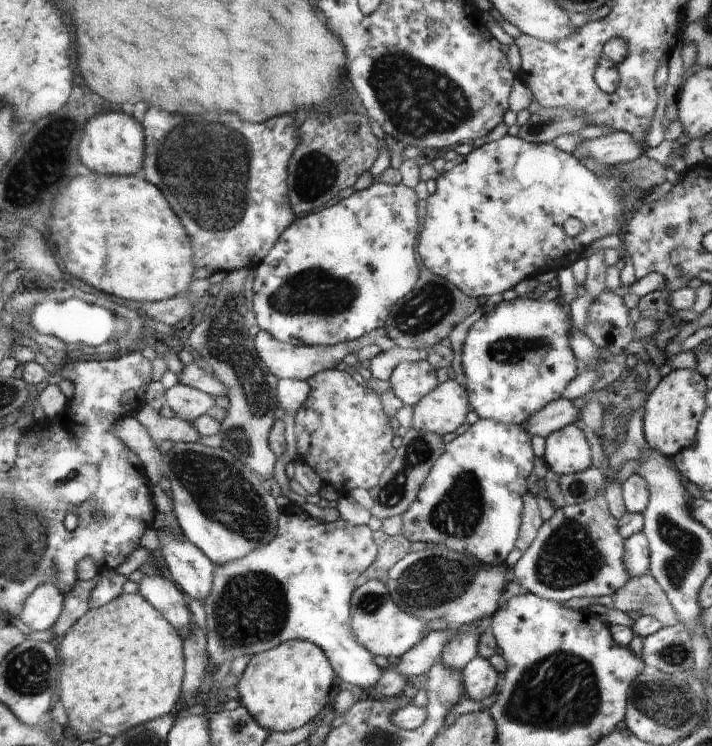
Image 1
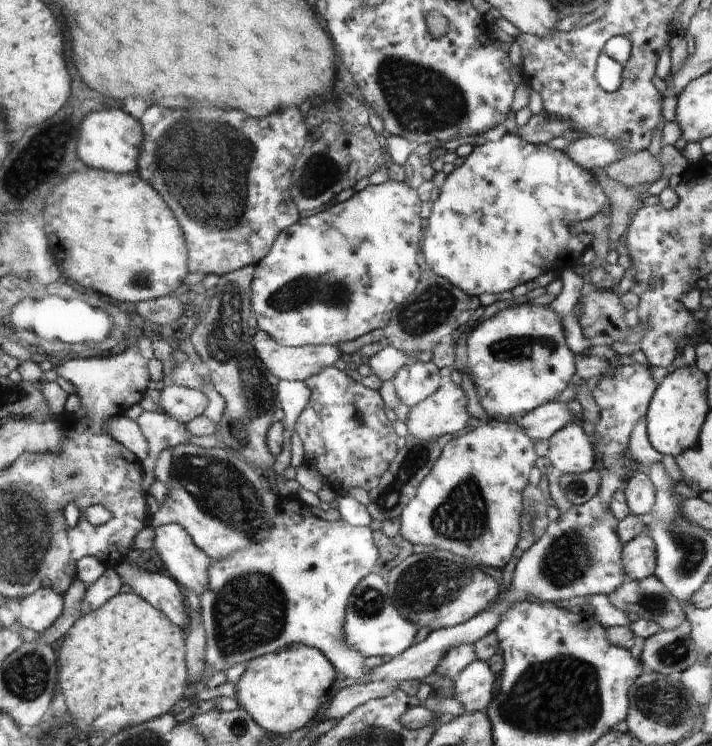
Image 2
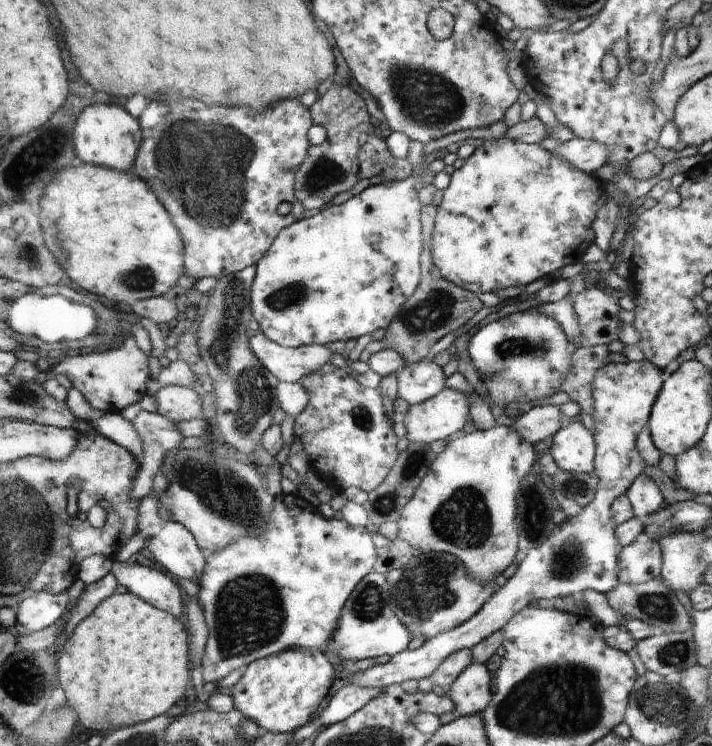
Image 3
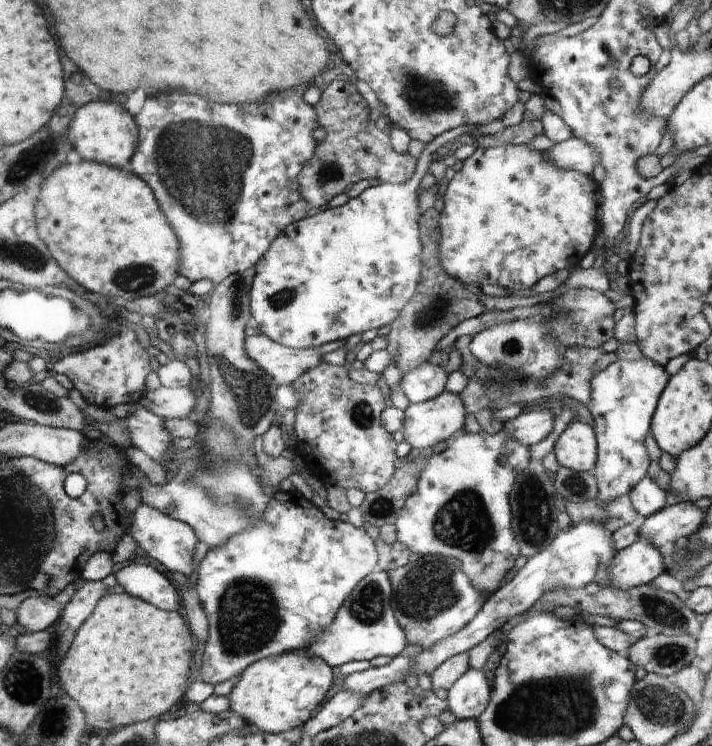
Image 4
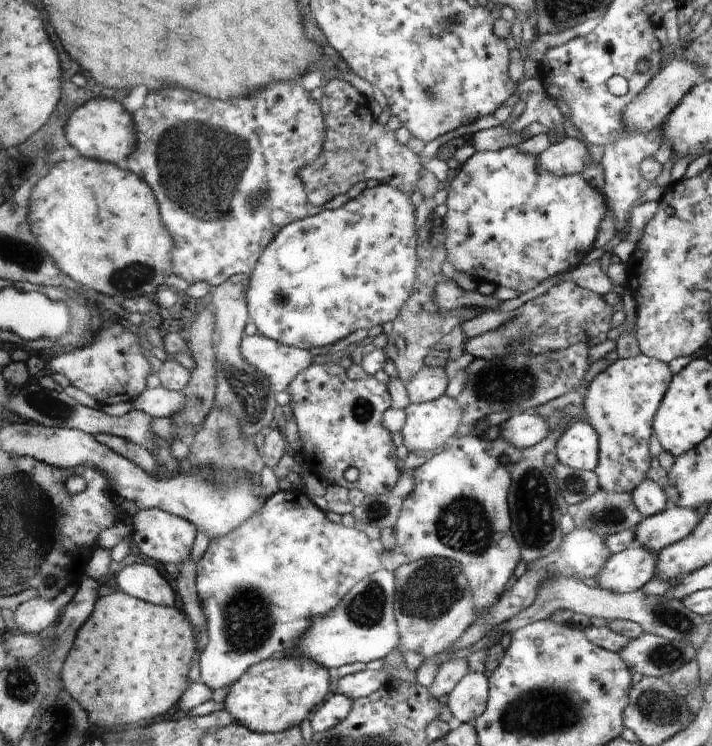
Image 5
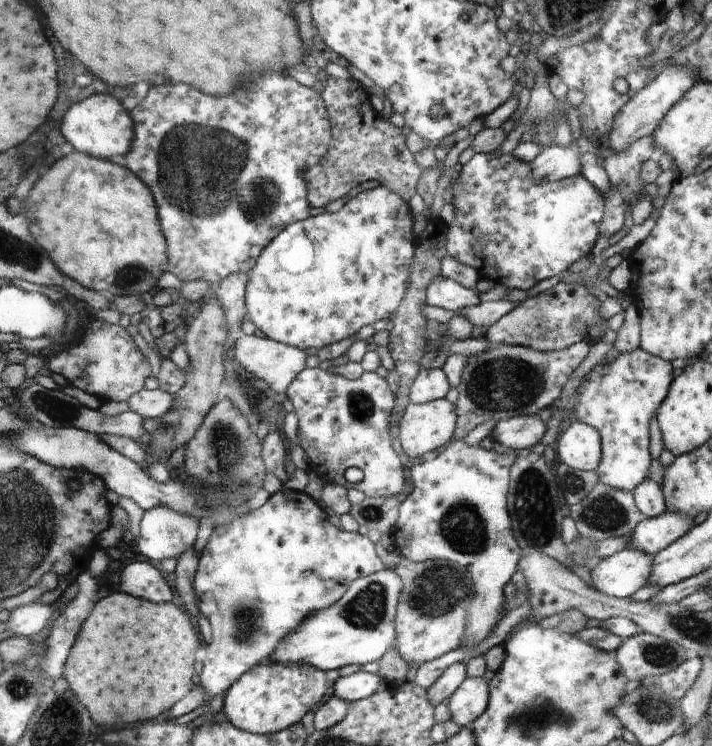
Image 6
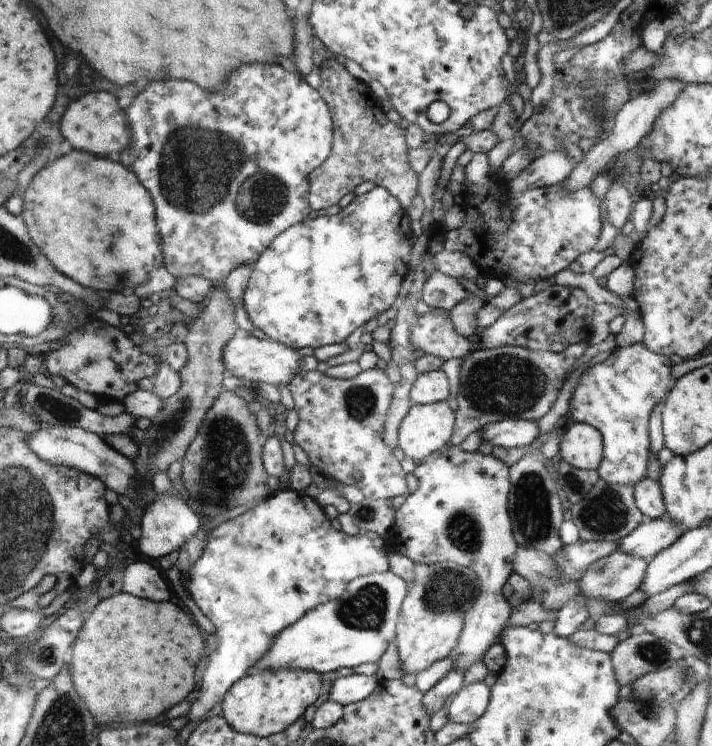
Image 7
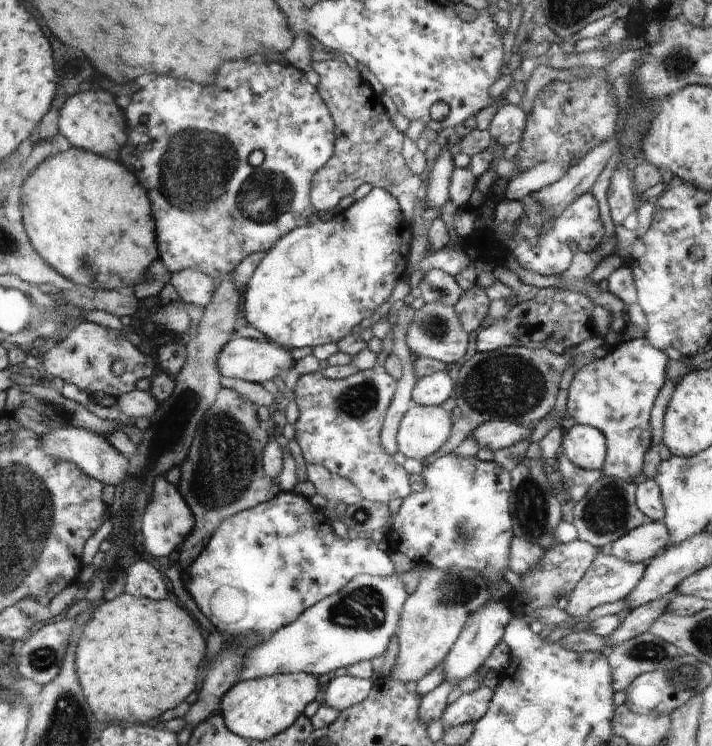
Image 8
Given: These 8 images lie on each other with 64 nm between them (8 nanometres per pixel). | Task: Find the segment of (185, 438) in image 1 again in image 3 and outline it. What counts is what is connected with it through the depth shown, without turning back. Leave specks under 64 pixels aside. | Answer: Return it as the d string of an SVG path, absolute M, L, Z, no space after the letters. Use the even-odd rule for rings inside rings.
M140 410L132 424L136 427L144 452L139 464L138 474L132 486L132 496L140 502L142 498L152 494L154 474L160 471L165 455L177 450L185 436L180 434L176 423L162 414Z

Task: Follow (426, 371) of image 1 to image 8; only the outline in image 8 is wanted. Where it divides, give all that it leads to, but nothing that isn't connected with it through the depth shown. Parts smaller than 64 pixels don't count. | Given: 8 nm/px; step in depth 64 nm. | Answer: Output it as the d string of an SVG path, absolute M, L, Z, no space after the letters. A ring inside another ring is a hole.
M447 371L434 372L426 378L416 379L412 389L412 400L416 405L440 406L453 393L453 374Z

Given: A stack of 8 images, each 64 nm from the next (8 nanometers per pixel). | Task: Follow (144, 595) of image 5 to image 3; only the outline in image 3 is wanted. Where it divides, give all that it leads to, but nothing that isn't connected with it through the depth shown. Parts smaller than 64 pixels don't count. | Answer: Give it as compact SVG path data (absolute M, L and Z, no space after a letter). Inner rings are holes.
M136 559L128 562L115 562L111 570L118 581L128 592L141 597L174 618L184 620L185 595L177 590L168 574L141 565Z

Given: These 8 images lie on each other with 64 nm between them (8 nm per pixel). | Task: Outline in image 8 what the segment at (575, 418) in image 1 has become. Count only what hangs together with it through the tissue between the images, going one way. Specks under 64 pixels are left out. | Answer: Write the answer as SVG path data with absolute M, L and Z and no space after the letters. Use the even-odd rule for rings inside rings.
M486 421L478 424L468 437L475 440L479 448L495 450L510 448L520 440L530 440L533 428L506 421Z

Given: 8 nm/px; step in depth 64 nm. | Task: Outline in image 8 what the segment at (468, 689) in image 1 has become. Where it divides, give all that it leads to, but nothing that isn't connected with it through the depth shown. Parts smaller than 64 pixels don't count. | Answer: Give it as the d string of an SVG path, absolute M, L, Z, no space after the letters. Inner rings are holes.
M483 684L474 692L463 693L442 713L444 730L448 730L452 726L478 722L486 714L493 694L494 689Z

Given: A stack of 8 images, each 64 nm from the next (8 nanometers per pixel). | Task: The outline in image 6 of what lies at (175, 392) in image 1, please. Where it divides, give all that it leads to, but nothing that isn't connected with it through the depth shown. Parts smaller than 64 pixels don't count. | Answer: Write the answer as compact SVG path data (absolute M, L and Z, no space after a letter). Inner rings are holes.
M142 388L126 400L129 409L142 418L159 418L174 406L174 396L162 390Z

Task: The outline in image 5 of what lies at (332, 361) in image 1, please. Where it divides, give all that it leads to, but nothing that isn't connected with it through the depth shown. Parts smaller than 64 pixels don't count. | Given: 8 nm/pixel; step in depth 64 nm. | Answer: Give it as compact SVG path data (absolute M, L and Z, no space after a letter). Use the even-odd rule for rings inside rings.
M245 335L241 342L241 357L262 372L278 394L286 391L296 376L311 365L312 355L309 350L289 347L264 335Z

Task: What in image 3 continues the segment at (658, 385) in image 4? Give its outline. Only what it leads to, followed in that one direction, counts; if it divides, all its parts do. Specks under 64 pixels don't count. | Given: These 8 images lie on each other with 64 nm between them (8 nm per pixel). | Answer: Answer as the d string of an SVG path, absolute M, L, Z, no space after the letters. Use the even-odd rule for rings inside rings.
M645 359L624 363L612 361L602 366L596 372L591 386L594 399L595 473L598 475L598 488L592 502L581 507L580 514L556 525L542 546L529 550L526 558L517 566L516 573L504 586L498 587L470 620L454 630L440 632L438 636L425 640L416 650L399 652L385 664L352 673L350 683L360 688L384 688L431 677L436 667L448 656L459 650L471 650L484 638L501 630L514 614L518 614L524 606L530 606L533 600L579 596L592 589L606 594L615 588L619 583L616 574L622 546L615 535L610 508L612 502L625 494L646 468L646 460L640 456L636 440L642 428L648 426L652 406L664 384L662 371Z

